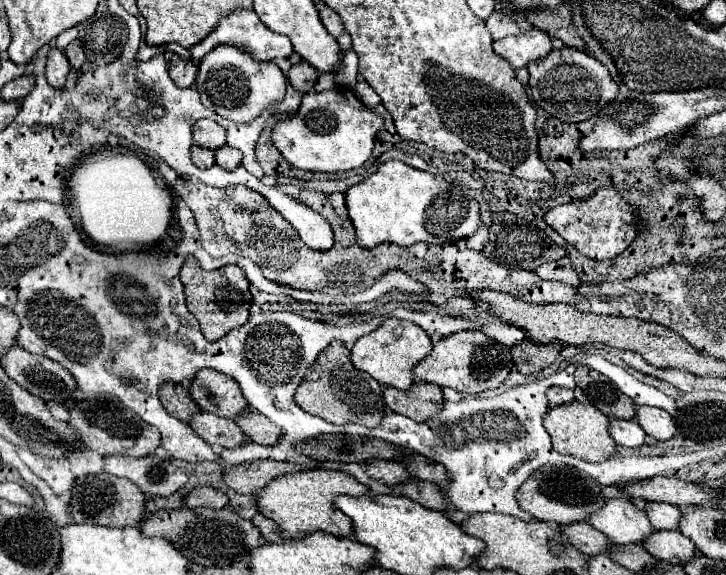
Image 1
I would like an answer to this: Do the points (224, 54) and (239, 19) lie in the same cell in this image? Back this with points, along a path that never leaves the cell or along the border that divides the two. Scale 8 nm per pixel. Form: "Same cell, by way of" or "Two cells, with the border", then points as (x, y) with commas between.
Two cells, with the border (197, 62), (204, 58), (210, 50), (216, 48), (216, 46), (227, 43), (236, 43), (246, 47), (246, 50), (249, 50), (256, 60), (275, 61)

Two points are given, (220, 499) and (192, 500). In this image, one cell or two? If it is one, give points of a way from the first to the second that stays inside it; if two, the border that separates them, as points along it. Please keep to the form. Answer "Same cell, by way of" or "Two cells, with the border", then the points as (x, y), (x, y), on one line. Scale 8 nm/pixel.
Same cell, by way of (206, 499)

